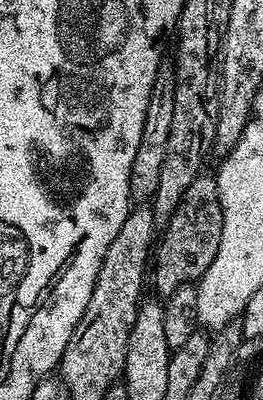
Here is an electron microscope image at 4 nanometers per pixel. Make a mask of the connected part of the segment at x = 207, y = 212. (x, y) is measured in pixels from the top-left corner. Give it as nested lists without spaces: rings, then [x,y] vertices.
[[[201,173],[189,185],[189,189],[185,189],[185,195],[181,197],[173,217],[158,236],[157,246],[153,251],[156,296],[166,297],[177,293],[177,289],[198,284],[205,269],[213,265],[213,257],[217,257],[217,245],[221,245],[222,224],[219,184],[212,176],[210,179],[207,173]]]

